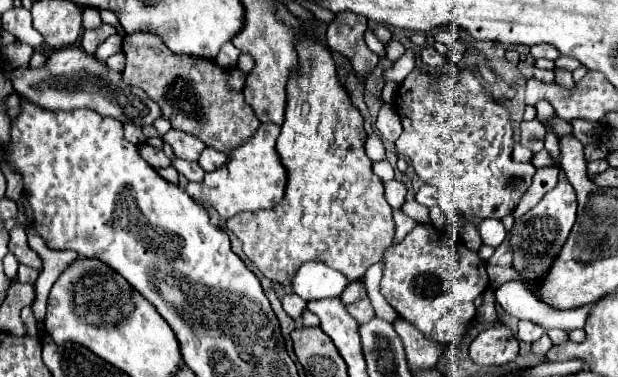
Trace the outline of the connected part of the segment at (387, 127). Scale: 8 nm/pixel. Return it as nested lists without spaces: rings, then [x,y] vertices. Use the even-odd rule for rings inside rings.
[[[384,104],[380,108],[376,128],[378,128],[380,136],[388,142],[394,142],[402,134],[402,122],[400,122],[400,116],[398,116],[394,104]]]

